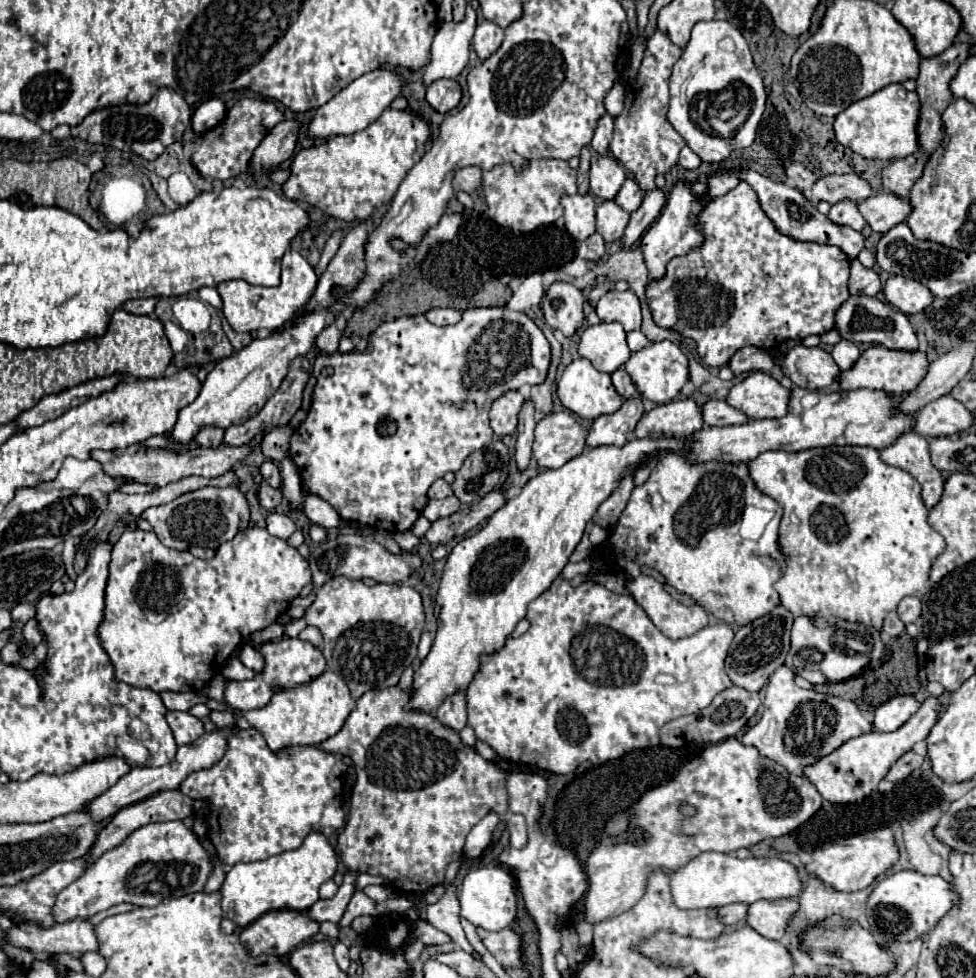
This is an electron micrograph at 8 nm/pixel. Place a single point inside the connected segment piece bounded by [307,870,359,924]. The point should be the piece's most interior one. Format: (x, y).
(330, 910)

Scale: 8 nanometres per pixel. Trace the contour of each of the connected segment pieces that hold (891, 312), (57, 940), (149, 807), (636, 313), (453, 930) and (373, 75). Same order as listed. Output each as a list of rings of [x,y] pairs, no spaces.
[[[851,296],[835,314],[835,326],[839,330],[839,334],[845,340],[851,342],[861,342],[861,344],[881,344],[885,348],[893,348],[893,350],[911,350],[917,352],[919,344],[917,344],[917,336],[907,320],[907,316],[899,310],[895,310],[891,304],[879,300],[879,298],[871,298],[871,296]]]
[[[75,918],[71,922],[55,924],[51,928],[41,928],[33,924],[17,924],[7,932],[7,940],[13,946],[27,948],[31,952],[67,952],[81,958],[85,952],[97,950],[99,942],[95,938],[95,926],[85,918]]]
[[[163,790],[163,792],[157,792],[155,796],[149,796],[147,800],[141,800],[141,802],[137,802],[137,804],[131,804],[131,806],[119,810],[119,812],[111,818],[111,822],[107,824],[107,828],[103,828],[103,830],[99,832],[97,842],[95,842],[95,846],[93,846],[93,850],[91,850],[89,856],[97,860],[103,852],[107,852],[107,850],[111,850],[111,848],[119,846],[133,830],[137,830],[137,828],[141,828],[141,826],[147,826],[147,824],[151,824],[151,822],[183,820],[183,818],[193,816],[193,814],[195,814],[195,810],[193,810],[193,798],[181,794],[179,790]]]
[[[609,290],[597,302],[595,312],[603,322],[619,322],[619,324],[623,324],[625,332],[639,330],[639,326],[641,326],[639,298],[631,290],[625,290],[625,292]]]
[[[455,860],[455,862],[451,862],[447,866],[447,870],[445,870],[445,894],[439,898],[439,902],[429,904],[425,908],[425,920],[429,924],[433,924],[435,928],[439,928],[441,932],[449,934],[451,940],[457,944],[457,948],[461,948],[461,950],[469,952],[473,958],[481,960],[481,956],[469,944],[469,940],[465,938],[465,932],[461,928],[461,918],[459,918],[459,888],[455,884],[459,866],[461,866],[461,860]]]
[[[385,68],[363,74],[361,78],[353,80],[349,86],[339,90],[327,104],[315,110],[315,118],[311,118],[309,128],[307,128],[307,138],[315,140],[315,138],[327,138],[335,134],[353,134],[353,132],[363,130],[395,100],[401,86],[403,86],[401,78],[395,72],[385,70]]]

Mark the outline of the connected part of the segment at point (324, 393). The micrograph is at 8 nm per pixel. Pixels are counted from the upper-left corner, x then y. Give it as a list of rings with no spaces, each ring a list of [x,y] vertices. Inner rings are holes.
[[[469,308],[463,312],[463,318],[457,324],[443,326],[443,328],[429,324],[425,320],[425,316],[421,316],[421,314],[419,316],[401,316],[391,322],[383,322],[371,334],[371,340],[369,340],[369,346],[365,352],[347,352],[347,354],[335,352],[335,354],[319,354],[315,358],[313,372],[317,372],[315,374],[317,386],[313,390],[313,406],[311,406],[305,422],[289,438],[287,454],[293,460],[293,464],[299,468],[303,490],[329,502],[343,520],[359,522],[361,526],[373,526],[373,528],[381,528],[387,532],[405,532],[415,524],[415,520],[423,512],[423,508],[427,504],[429,486],[435,480],[443,478],[447,472],[457,472],[463,464],[465,454],[473,454],[475,450],[491,444],[493,430],[489,426],[487,412],[491,410],[491,404],[495,402],[495,398],[501,398],[503,394],[507,394],[507,390],[519,390],[525,384],[529,384],[529,386],[541,384],[547,376],[549,362],[551,362],[551,348],[549,348],[547,338],[543,336],[543,332],[537,328],[537,324],[527,314],[511,312],[507,308]],[[327,368],[333,372],[323,376],[321,370],[327,370]],[[469,404],[473,404],[471,412],[463,410],[463,406],[469,406]]]

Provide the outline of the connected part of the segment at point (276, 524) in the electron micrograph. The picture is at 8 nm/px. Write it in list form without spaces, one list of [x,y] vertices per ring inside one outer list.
[[[277,512],[267,516],[267,532],[277,536],[277,538],[287,540],[295,530],[297,528],[295,528],[295,524],[293,524],[293,520],[289,516],[283,516],[283,514],[277,514]]]

